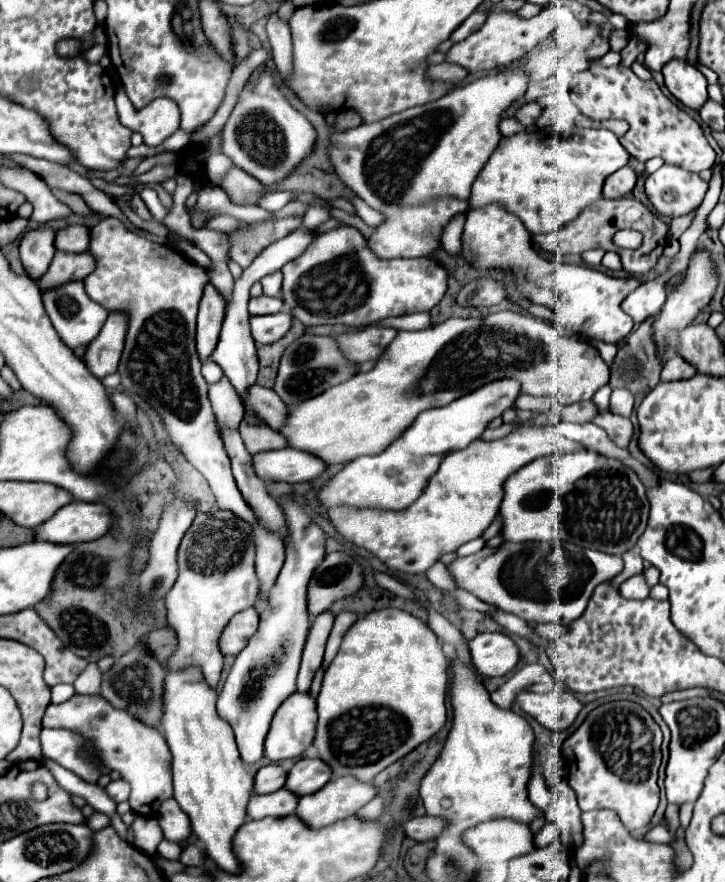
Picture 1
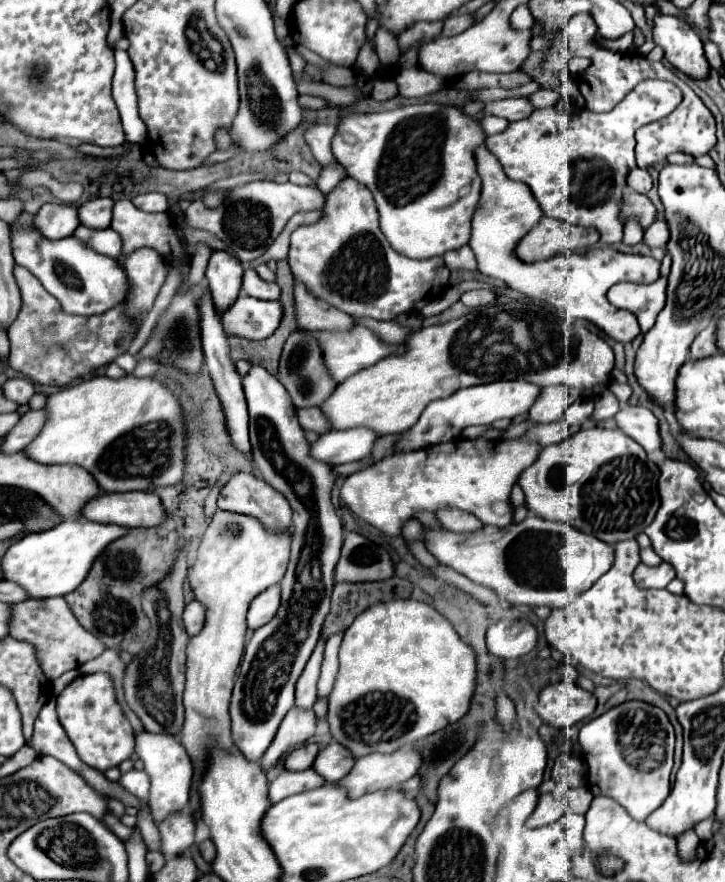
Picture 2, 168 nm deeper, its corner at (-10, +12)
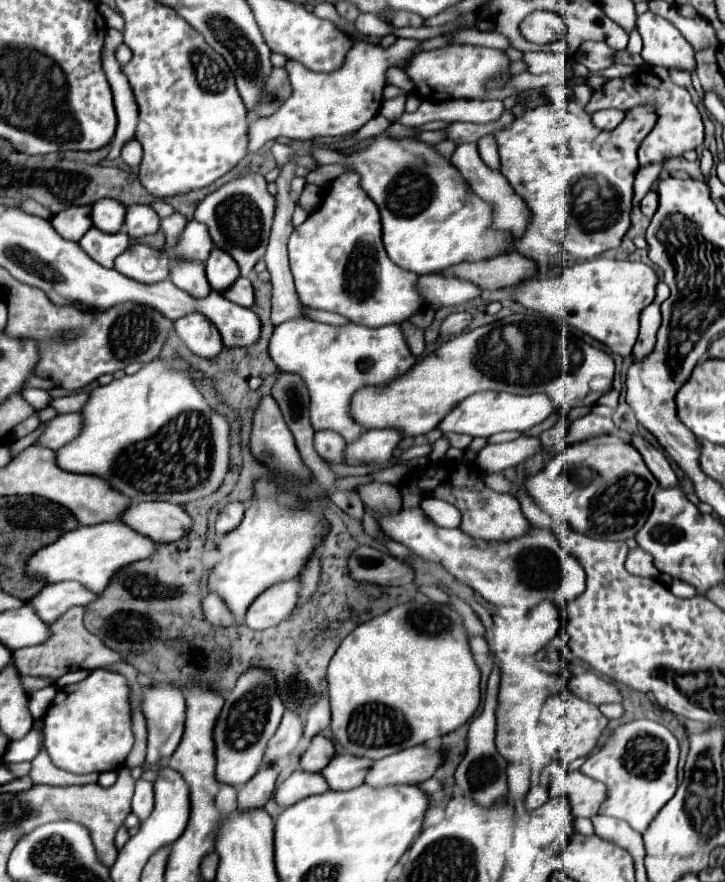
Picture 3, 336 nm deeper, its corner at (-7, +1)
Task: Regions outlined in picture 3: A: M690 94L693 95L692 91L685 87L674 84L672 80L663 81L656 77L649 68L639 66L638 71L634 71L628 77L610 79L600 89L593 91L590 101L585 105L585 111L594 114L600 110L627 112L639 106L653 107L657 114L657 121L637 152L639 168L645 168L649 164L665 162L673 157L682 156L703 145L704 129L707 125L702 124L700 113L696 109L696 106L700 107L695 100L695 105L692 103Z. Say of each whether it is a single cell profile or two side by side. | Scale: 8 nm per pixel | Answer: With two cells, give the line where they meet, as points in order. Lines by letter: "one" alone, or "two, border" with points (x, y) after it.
A: one

